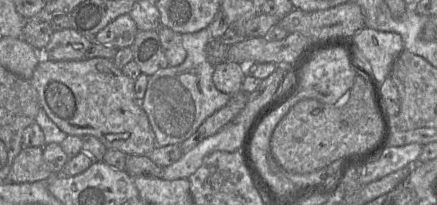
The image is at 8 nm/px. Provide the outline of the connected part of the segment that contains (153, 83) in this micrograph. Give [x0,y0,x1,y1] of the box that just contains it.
[141,27,231,147]

